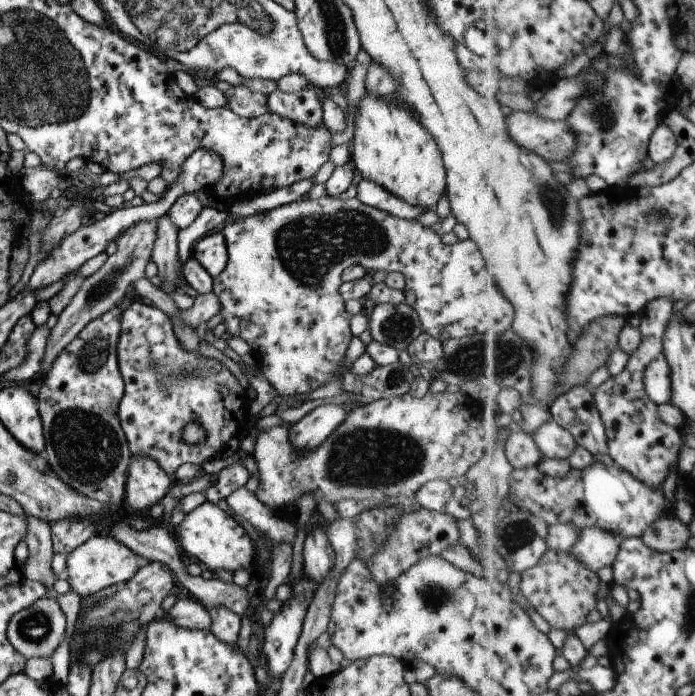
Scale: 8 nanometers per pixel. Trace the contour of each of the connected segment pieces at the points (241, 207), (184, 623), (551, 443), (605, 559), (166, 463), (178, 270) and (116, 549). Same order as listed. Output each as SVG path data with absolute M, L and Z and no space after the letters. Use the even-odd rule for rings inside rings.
M306 179L287 187L277 188L267 194L261 194L250 201L238 202L229 209L230 217L239 219L240 217L252 216L308 198L313 184L312 180Z
M194 598L177 599L170 610L165 612L180 628L206 629L210 631L212 619L207 608Z
M556 419L544 423L534 435L545 458L568 460L580 448L575 434Z
M586 528L582 531L580 542L571 552L586 568L600 572L606 566L614 566L624 542L624 536L614 534L606 528Z
M134 302L122 313L120 340L117 346L120 374L124 392L118 407L118 418L125 432L133 456L146 456L158 462L158 466L172 476L184 463L200 464L215 458L218 450L232 438L242 438L253 426L256 418L249 414L252 400L238 382L238 378L216 359L209 359L194 352L185 351L174 335L170 317L154 305ZM188 422L200 422L206 430L206 440L198 446L190 446L182 440L182 430Z
M168 215L158 219L158 230L156 230L151 261L156 264L158 277L161 279L161 285L158 288L164 290L164 294L168 294L168 296L172 296L173 292L178 291L180 278L184 278L179 258L177 234L178 229Z
M102 534L91 536L82 546L70 552L63 559L65 564L59 573L68 579L71 590L74 590L82 599L112 585L120 584L123 586L136 576L136 572L140 568L138 566L138 554L132 552L122 542Z

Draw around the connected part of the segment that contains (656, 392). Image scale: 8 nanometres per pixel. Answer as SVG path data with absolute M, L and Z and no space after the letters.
M665 357L648 366L645 381L648 394L656 404L670 403L673 392L672 367Z

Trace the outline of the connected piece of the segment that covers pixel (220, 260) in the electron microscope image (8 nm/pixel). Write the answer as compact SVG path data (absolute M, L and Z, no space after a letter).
M219 231L200 238L197 244L194 244L192 258L198 260L202 268L205 268L211 277L220 276L228 262L228 251L224 235Z

